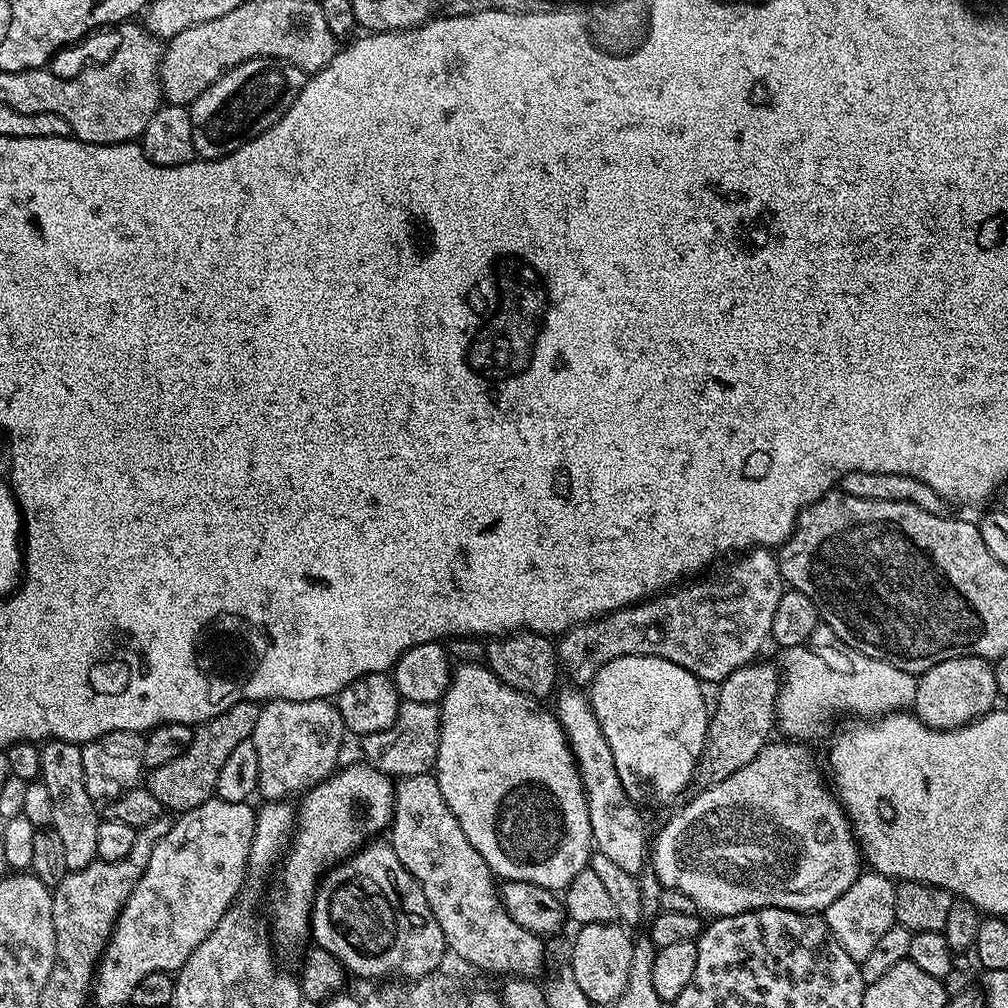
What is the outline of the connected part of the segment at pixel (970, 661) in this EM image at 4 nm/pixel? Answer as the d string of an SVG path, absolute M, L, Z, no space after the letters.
M959 656L919 673L914 715L926 726L938 730L962 728L993 711L997 707L996 700L998 693L992 664L981 656Z

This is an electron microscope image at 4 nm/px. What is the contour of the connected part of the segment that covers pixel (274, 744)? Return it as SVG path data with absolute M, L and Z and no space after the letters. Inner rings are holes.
M331 699L327 700L270 700L261 707L258 714L258 726L254 726L254 734L252 741L254 742L254 750L258 750L258 782L260 783L258 792L265 801L271 802L274 800L287 801L288 796L303 793L305 790L312 787L313 784L319 784L322 780L327 780L332 775L334 769L337 767L336 759L340 756L340 743L343 742L344 736L346 737L346 729L340 711L336 708L335 703Z

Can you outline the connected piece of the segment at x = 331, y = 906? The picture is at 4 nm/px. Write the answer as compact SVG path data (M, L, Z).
M376 838L351 856L331 865L320 878L316 887L316 897L312 899L311 939L315 947L334 954L334 958L344 967L345 973L361 976L364 980L376 980L379 976L409 976L415 982L433 975L446 956L446 945L442 926L422 894L422 886L394 854L391 843L384 838Z

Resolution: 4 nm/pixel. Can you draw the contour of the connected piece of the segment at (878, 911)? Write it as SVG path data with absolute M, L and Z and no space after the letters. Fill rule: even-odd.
M871 870L861 871L860 876L850 886L850 890L846 890L842 898L834 898L834 902L830 902L830 906L824 909L822 915L834 938L842 942L842 950L846 950L846 954L850 954L850 958L857 962L864 960L869 956L870 949L880 941L882 934L886 934L886 930L890 930L890 926L896 923L896 884L889 876Z

